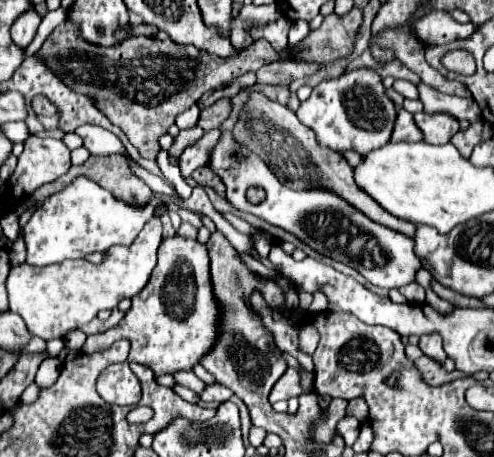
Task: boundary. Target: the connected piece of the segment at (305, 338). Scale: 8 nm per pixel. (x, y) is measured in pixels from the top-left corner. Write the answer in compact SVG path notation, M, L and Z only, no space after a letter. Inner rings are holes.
M302 325L300 327L300 343L298 343L298 349L302 353L312 355L314 349L316 349L316 345L318 345L318 331L312 325Z

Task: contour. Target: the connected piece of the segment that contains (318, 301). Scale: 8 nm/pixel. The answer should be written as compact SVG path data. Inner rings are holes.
M314 291L314 301L312 301L312 305L310 305L310 313L322 313L322 311L326 311L328 309L328 299L326 299L326 295L322 293L322 291Z

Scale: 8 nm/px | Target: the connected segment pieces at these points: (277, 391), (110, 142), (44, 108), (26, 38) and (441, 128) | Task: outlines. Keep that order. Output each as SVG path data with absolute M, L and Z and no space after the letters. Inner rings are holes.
M286 369L286 373L276 381L272 393L270 393L270 401L276 403L280 399L288 401L290 397L300 397L302 395L302 387L300 387L300 377L296 373L296 369Z
M82 125L75 130L75 133L82 138L84 147L91 155L105 156L114 153L124 155L124 147L120 139L112 131L100 125Z
M36 95L32 99L30 107L34 109L36 115L58 115L58 107L54 103L50 103L50 99L46 99L44 95Z
M26 11L26 15L20 15L14 25L12 25L12 41L18 45L18 47L28 47L30 41L34 39L36 31L38 31L38 25L40 25L40 15L34 13L34 11Z
M416 113L414 121L418 129L424 135L426 143L432 145L444 145L450 141L450 137L458 131L458 121L450 119L450 115L426 115L426 113Z

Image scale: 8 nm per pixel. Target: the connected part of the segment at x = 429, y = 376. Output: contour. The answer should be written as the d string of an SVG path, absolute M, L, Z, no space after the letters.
M422 355L420 359L416 359L414 365L416 365L416 369L420 371L422 379L428 381L428 385L442 385L442 383L446 383L446 381L464 377L460 371L454 371L454 373L446 375L446 371L444 371L444 367L442 367L440 363L434 363L432 359L426 359L424 355Z

